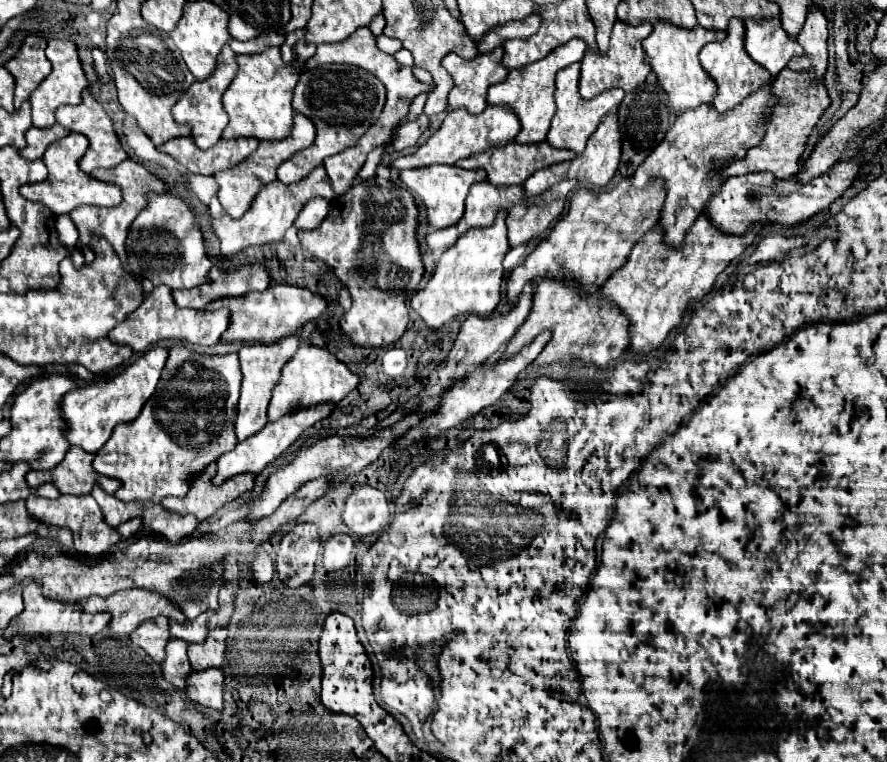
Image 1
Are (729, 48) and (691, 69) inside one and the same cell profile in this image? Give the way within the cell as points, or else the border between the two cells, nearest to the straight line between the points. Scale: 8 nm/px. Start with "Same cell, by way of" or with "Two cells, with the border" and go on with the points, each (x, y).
Two cells, with the border (713, 80), (710, 79), (709, 75), (706, 75), (699, 62), (698, 55), (703, 46), (711, 42), (724, 40), (726, 38), (726, 31)

